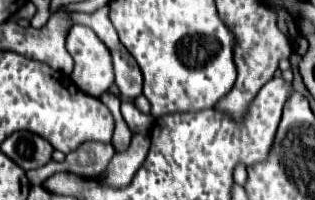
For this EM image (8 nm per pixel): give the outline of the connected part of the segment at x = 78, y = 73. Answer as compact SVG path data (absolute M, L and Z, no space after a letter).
M73 25L67 35L67 51L75 61L71 79L83 92L100 97L113 85L113 65L105 43L85 25Z

